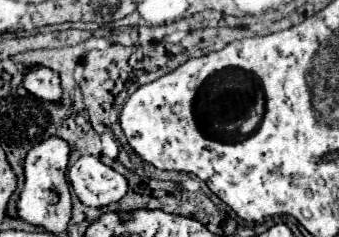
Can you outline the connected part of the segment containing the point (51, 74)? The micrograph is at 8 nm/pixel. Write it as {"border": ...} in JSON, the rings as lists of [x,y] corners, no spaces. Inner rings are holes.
{"border":[[[31,67],[25,73],[23,85],[29,93],[33,93],[35,97],[41,97],[45,101],[57,101],[61,97],[59,75],[47,67]]]}

